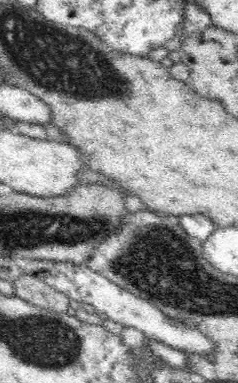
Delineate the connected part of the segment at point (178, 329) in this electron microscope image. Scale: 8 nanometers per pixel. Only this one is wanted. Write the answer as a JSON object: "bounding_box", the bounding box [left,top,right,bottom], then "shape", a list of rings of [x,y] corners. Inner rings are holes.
{"bounding_box":[17,258,215,356],"shape":[[[21,258],[17,260],[17,263],[26,275],[39,275],[52,289],[64,293],[72,301],[78,301],[81,305],[84,303],[93,305],[97,311],[95,316],[100,315],[104,318],[110,318],[112,321],[121,323],[124,327],[136,328],[144,334],[146,340],[151,339],[164,343],[174,349],[183,351],[186,355],[200,353],[206,356],[207,353],[215,350],[214,342],[198,328],[168,317],[155,304],[151,304],[140,296],[130,293],[127,289],[106,279],[102,274],[88,269],[86,265],[70,261],[30,258]]]}

